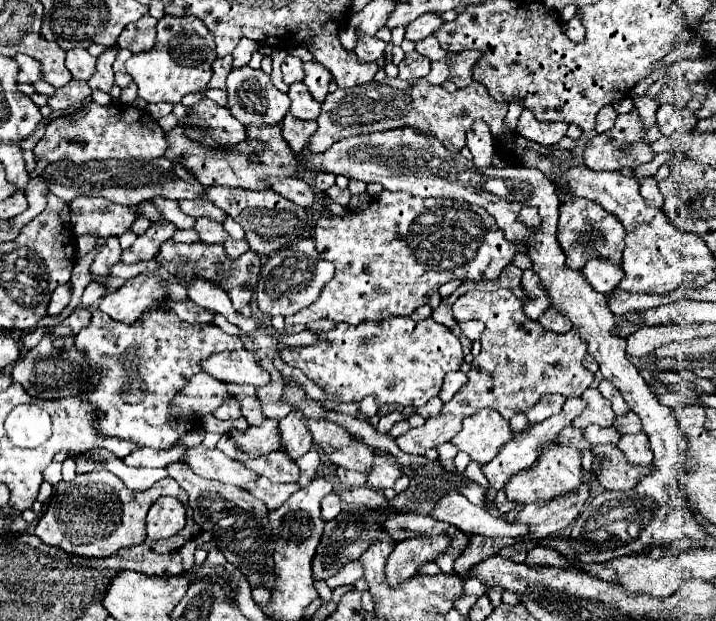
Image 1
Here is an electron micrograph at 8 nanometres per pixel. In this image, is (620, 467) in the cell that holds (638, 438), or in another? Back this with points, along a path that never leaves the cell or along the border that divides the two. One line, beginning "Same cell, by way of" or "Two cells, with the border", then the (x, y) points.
Two cells, with the border (617, 444), (617, 447), (625, 454), (625, 457), (632, 464), (640, 465), (643, 467), (648, 467), (649, 465), (653, 464)

